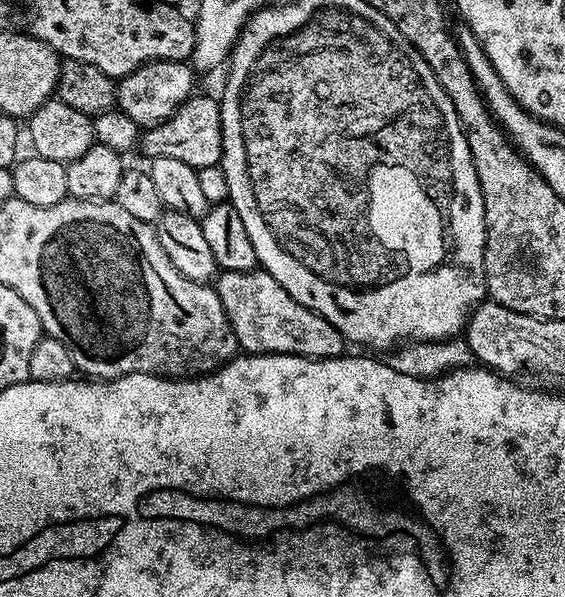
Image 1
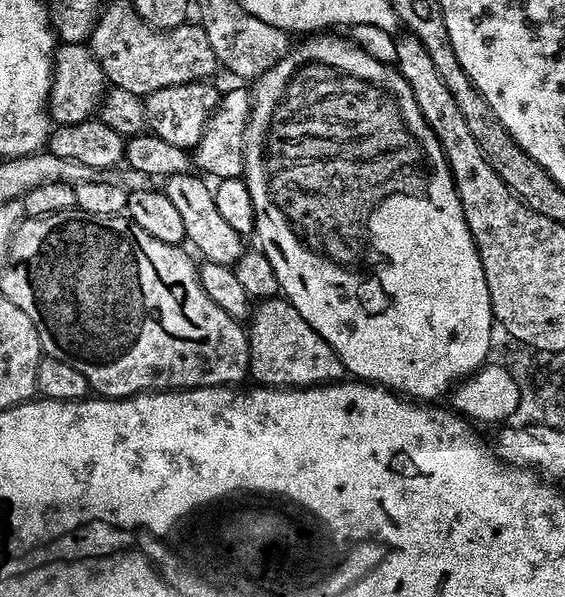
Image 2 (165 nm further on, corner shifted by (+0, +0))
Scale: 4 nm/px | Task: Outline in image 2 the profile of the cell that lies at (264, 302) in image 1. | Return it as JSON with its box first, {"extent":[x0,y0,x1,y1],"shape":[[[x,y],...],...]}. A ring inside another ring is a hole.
{"extent":[246,298,345,388],"shape":[[[269,298],[253,307],[246,324],[250,362],[248,376],[265,388],[311,388],[345,379],[344,364],[336,351],[316,333],[314,326],[294,310],[290,301]]]}

